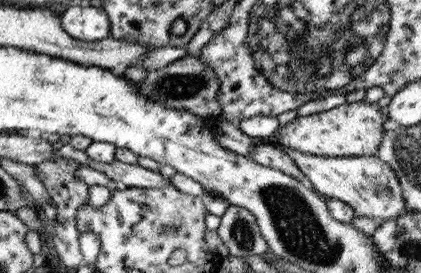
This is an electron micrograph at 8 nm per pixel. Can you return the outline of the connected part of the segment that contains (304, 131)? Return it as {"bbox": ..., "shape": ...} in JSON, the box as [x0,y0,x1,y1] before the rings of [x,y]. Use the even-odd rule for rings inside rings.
{"bbox":[277,102,387,157],"shape":[[[344,102],[319,113],[296,116],[277,130],[277,143],[304,154],[323,157],[372,156],[376,154],[384,131],[383,123],[387,121],[385,111],[377,103]]]}

